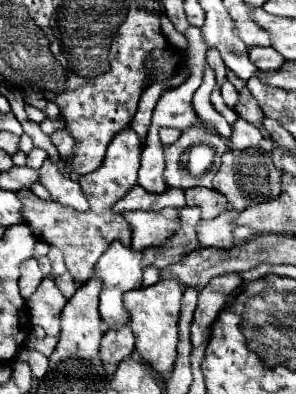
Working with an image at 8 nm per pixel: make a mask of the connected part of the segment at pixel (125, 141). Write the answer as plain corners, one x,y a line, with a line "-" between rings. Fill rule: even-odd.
131,128
121,130
111,140
103,166
99,170
95,170
95,174
91,172
91,174
79,178
83,194
87,194
87,200
89,200
89,210
85,210
85,212
57,206
57,202
41,200
29,188
17,192
19,200
23,202
25,224
31,226
31,232
35,234
35,238
39,238
51,246
57,246
63,252
67,272
75,278
77,286
83,286
83,282
93,276
95,262
107,250
107,246
111,242
119,240
125,246
131,246
131,228
127,226
125,218
121,214
115,214
111,208
117,200
121,200
137,184
139,150
141,150
141,140

